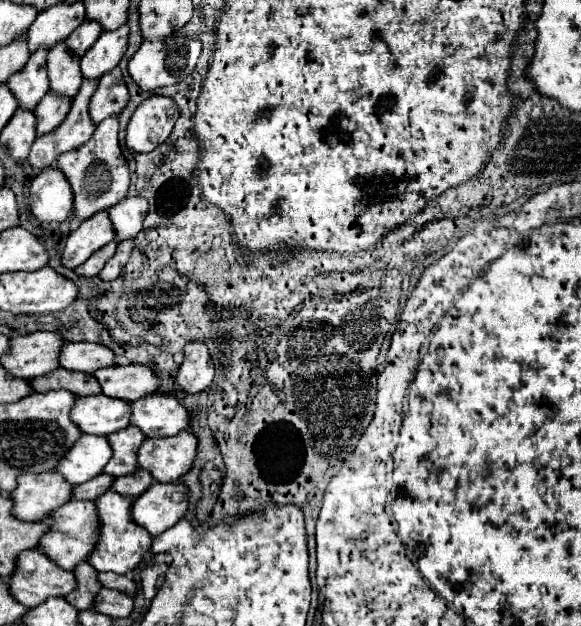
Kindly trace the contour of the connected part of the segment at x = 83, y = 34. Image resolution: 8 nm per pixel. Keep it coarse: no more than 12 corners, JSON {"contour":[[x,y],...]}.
{"contour":[[84,20],[66,44],[82,56],[98,40],[100,24]]}

